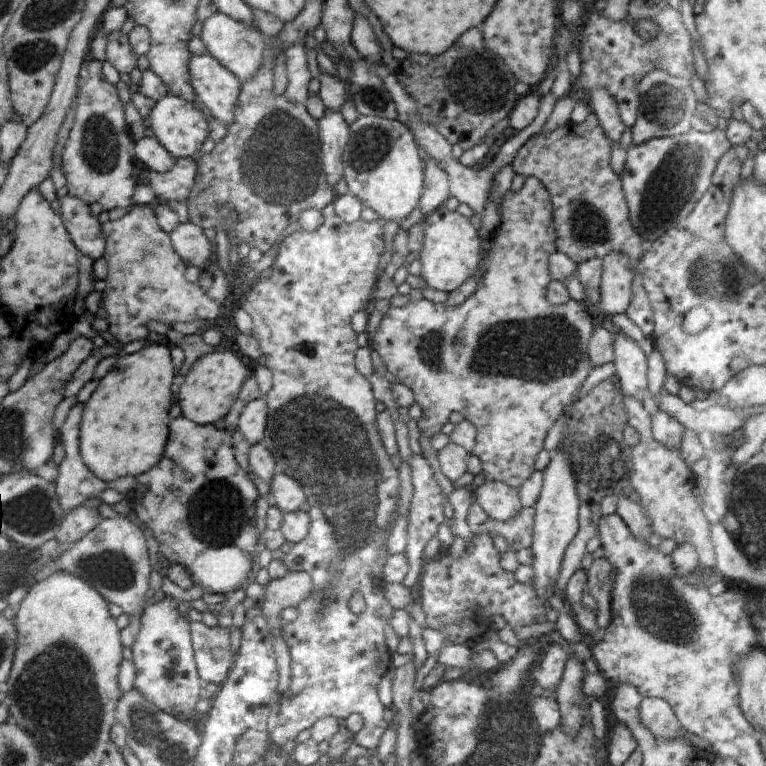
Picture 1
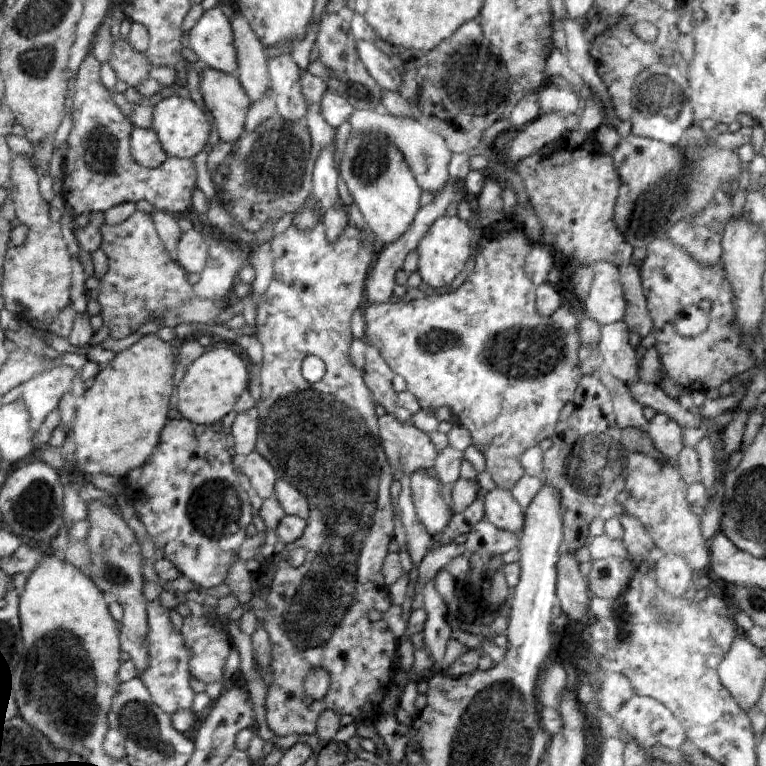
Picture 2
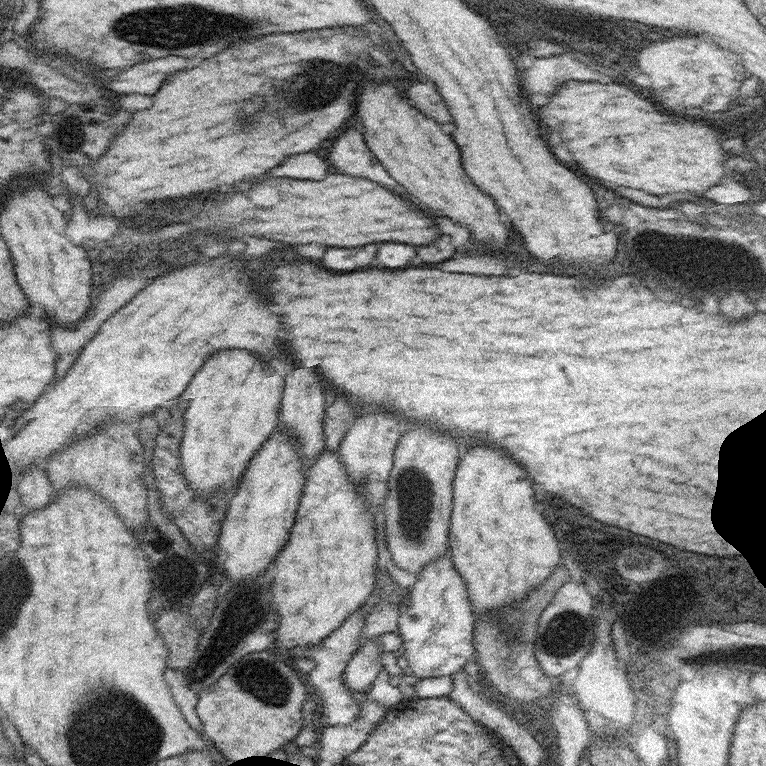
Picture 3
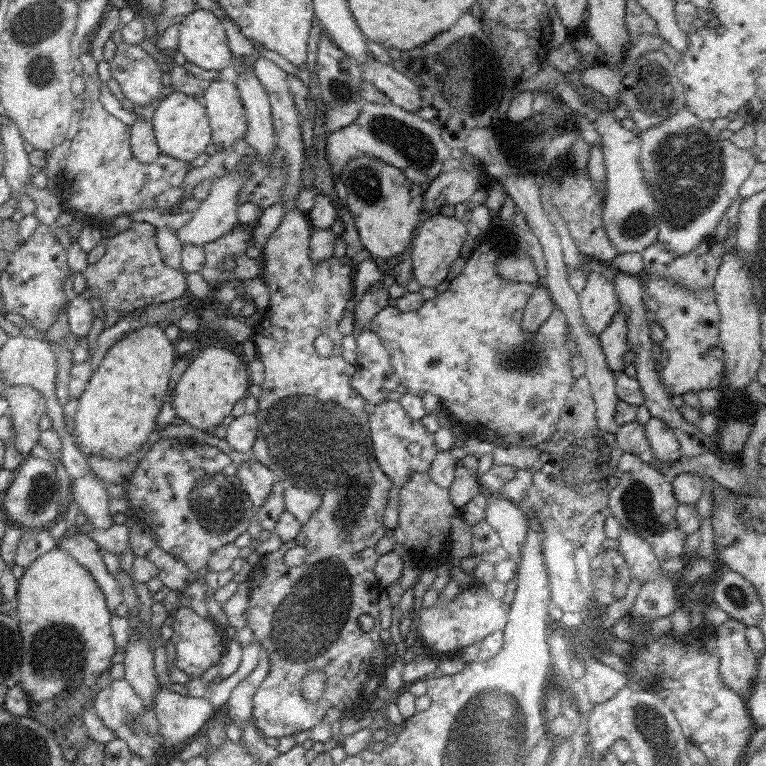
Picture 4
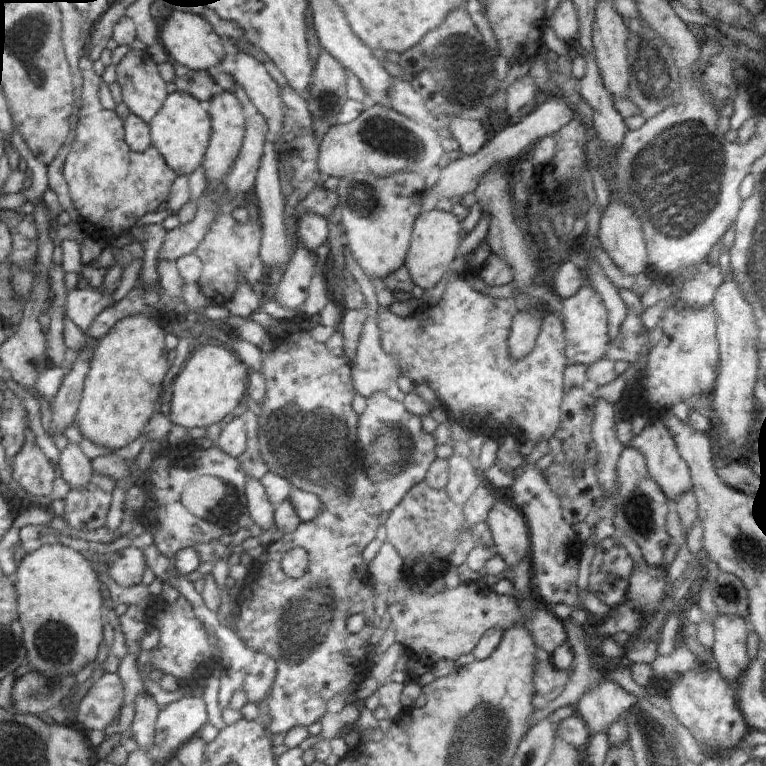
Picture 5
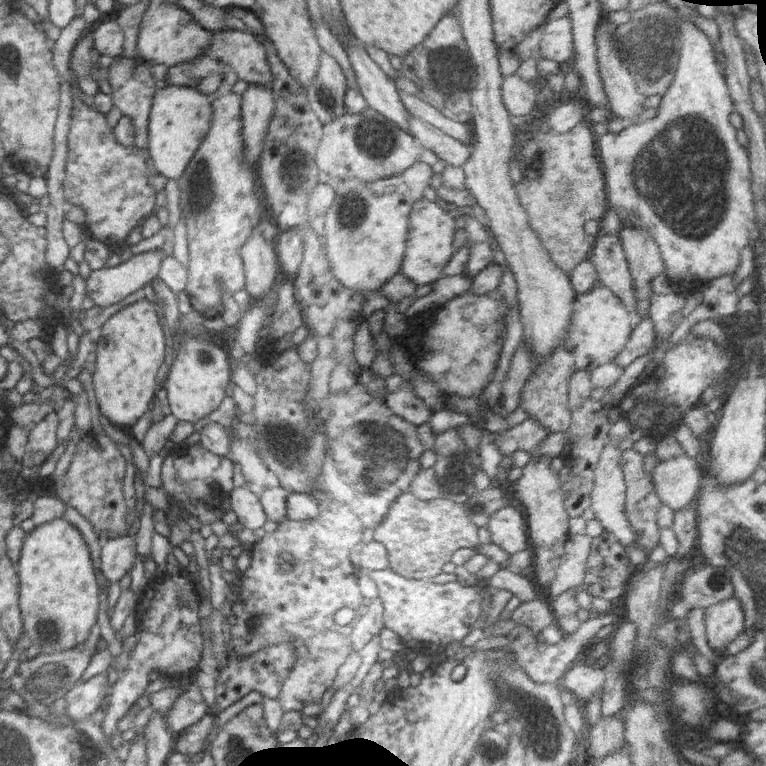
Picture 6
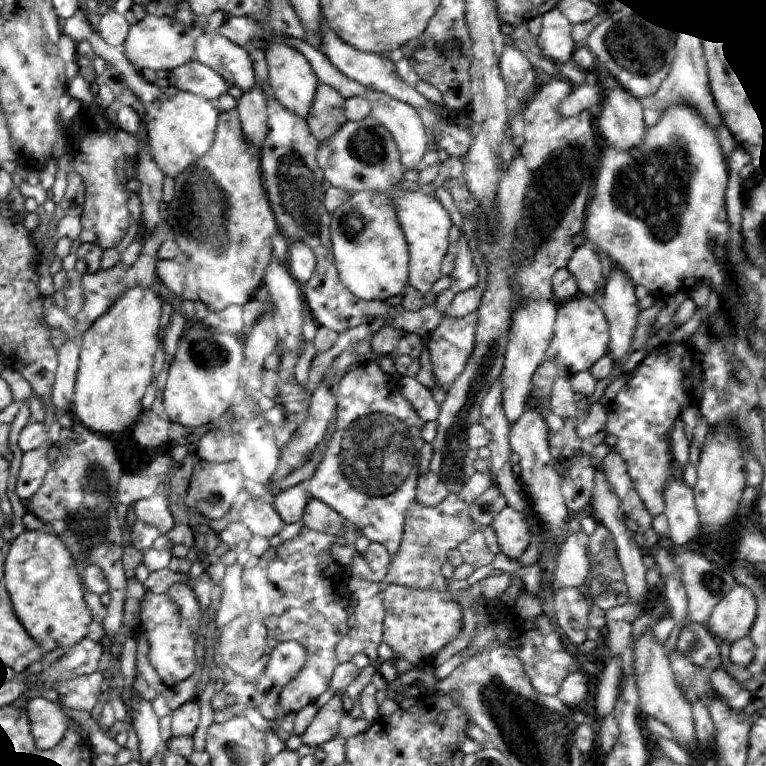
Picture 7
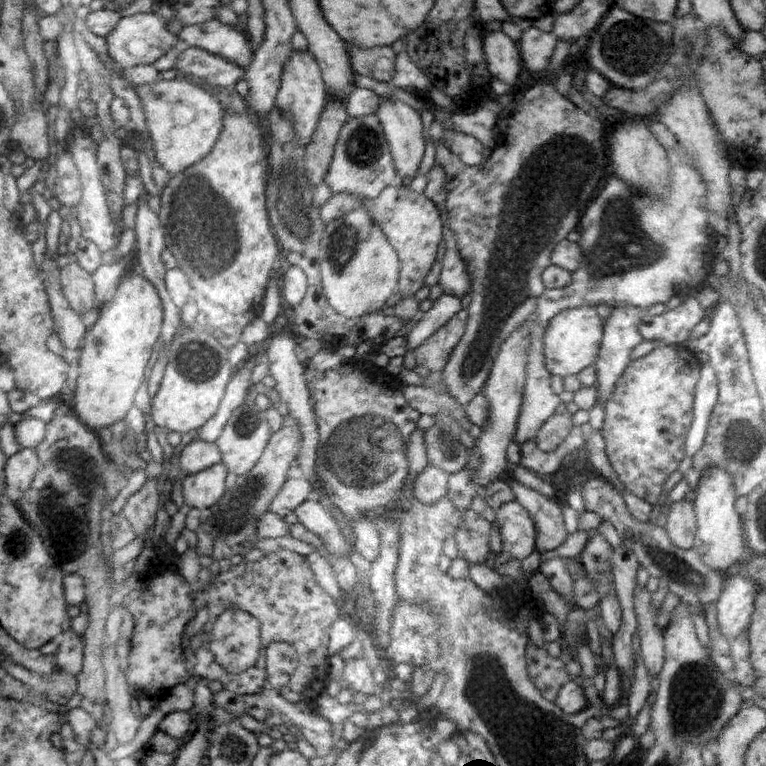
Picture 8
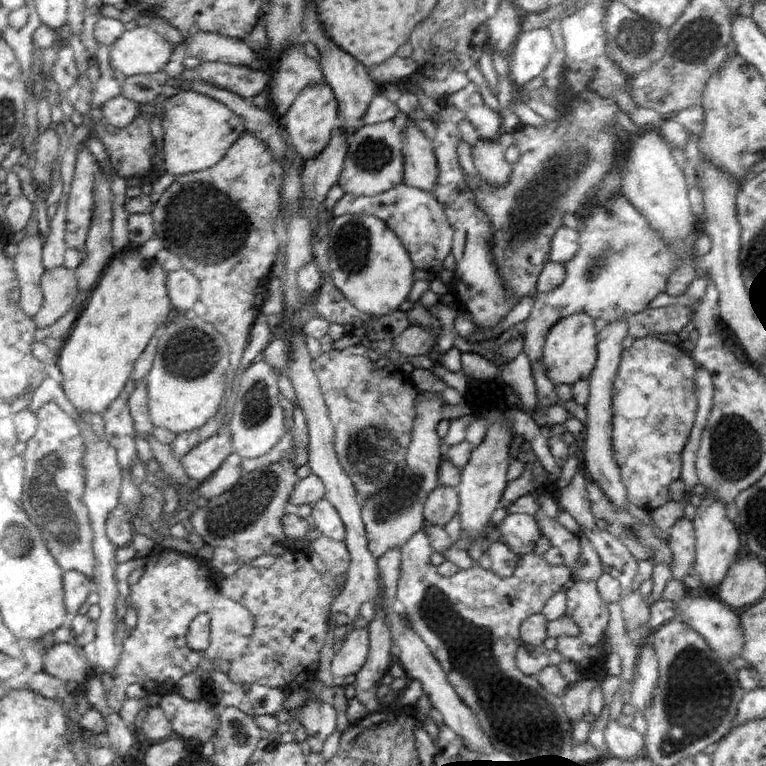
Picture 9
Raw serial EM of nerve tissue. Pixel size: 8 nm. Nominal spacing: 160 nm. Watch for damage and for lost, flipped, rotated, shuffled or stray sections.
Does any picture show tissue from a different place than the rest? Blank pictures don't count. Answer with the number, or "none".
3

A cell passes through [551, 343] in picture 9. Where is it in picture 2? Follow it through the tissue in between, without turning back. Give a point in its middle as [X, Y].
[606, 302]

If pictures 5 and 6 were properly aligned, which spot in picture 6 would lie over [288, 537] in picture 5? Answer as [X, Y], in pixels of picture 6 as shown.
[277, 533]

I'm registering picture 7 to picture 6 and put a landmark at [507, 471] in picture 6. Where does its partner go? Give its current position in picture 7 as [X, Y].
[505, 466]

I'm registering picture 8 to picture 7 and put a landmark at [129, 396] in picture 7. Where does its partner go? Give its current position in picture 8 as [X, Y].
[128, 397]

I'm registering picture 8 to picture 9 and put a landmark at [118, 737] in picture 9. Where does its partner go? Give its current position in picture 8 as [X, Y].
[104, 747]

